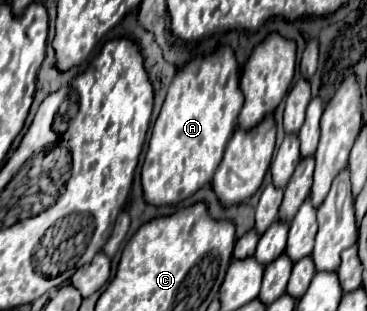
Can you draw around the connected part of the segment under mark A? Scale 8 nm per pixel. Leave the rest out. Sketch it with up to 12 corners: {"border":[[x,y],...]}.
{"border":[[228,46],[176,72],[142,164],[146,202],[212,180],[244,102]]}

